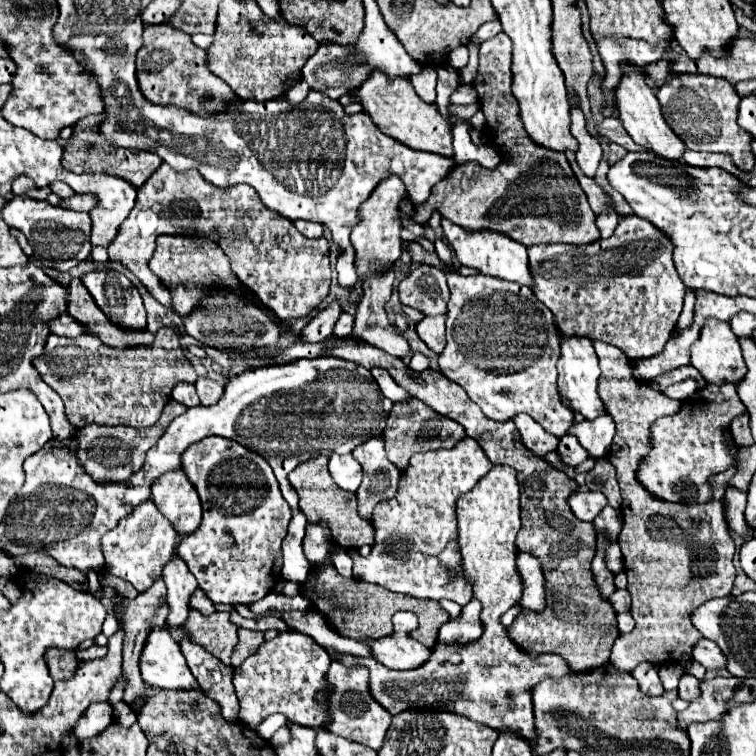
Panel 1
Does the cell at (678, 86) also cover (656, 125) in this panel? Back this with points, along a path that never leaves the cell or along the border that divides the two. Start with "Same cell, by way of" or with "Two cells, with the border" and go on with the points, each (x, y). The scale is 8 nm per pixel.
Two cells, with the border (656, 94), (668, 126), (672, 128), (674, 134), (677, 134), (682, 142), (686, 143), (687, 149)

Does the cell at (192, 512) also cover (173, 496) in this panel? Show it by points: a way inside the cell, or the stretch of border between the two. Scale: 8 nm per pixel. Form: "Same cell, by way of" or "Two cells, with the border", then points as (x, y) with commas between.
Same cell, by way of (189, 507)

